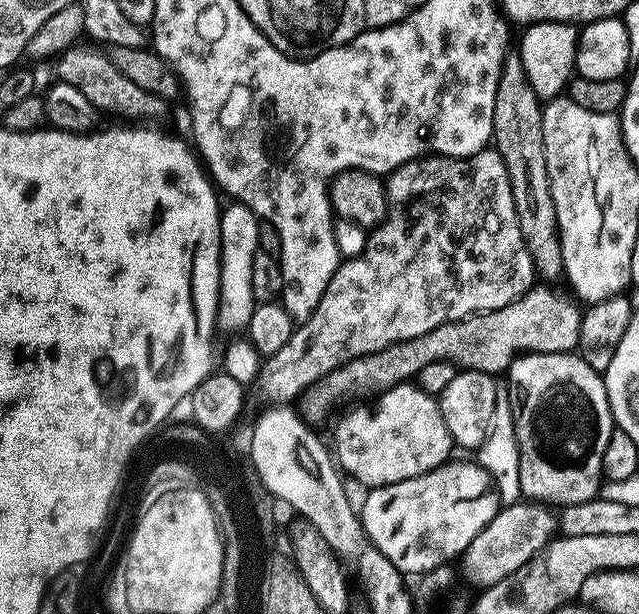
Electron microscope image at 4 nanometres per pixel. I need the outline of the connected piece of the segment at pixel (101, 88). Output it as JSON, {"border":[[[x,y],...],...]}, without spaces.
{"border":[[[94,45],[80,46],[70,46],[57,56],[57,78],[61,82],[80,89],[80,93],[84,93],[84,97],[88,97],[91,108],[98,110],[99,107],[100,110],[111,111],[114,115],[124,115],[128,118],[125,120],[128,121],[150,121],[153,115],[165,113],[167,104],[164,100],[150,91],[140,89],[140,85],[132,85],[132,81],[128,81],[128,77],[124,77],[120,73],[120,69],[116,69],[116,65],[112,65],[109,54],[105,50]]]}

